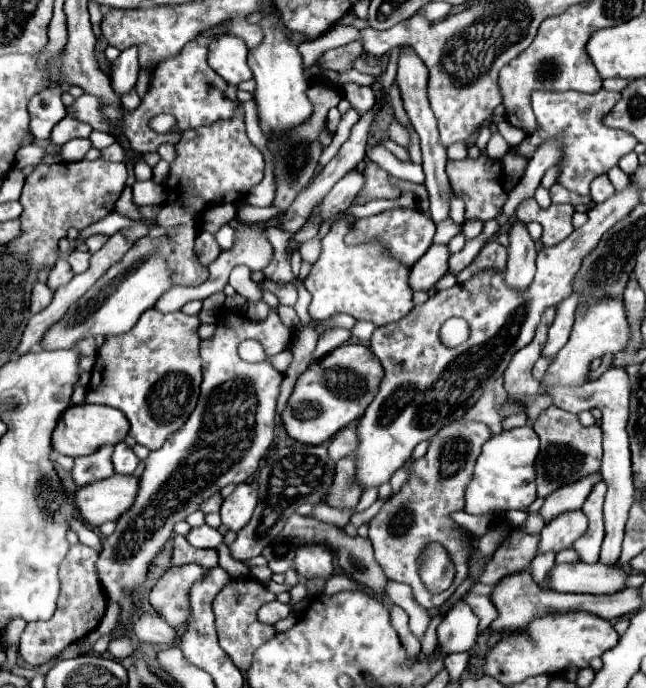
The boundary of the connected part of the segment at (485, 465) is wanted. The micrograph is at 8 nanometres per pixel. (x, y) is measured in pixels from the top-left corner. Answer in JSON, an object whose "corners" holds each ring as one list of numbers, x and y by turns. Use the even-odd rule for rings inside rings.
{"corners":[[531,426,523,428,513,428,503,434,491,436,489,442,485,442,481,456,477,458,475,464,475,476,471,480,471,486,465,492,465,512,469,514,497,514,497,512,507,512,507,510,527,510,529,504,537,498,535,496,535,458,539,450,539,438,531,430]]}

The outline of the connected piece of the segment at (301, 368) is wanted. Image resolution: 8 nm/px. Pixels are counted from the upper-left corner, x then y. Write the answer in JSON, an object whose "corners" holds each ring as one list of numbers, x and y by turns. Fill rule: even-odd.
{"corners":[[303,326,295,336,293,336,293,346,291,346,291,352,293,352,293,364,289,366,289,370,285,372,285,378,283,378,283,384,281,384,281,394,279,394,279,402,277,402,277,414,281,416,281,412,285,410,287,406,287,400,293,392,293,386,297,382,297,378,307,370,307,362,309,362,309,356,311,352,315,350,315,344,317,344,317,330,313,326]]}

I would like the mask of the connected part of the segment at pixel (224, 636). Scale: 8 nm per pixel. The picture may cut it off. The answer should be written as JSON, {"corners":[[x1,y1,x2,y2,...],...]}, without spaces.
{"corners":[[245,578,245,580,231,582,213,600,215,628,217,628,219,644,225,650,225,654,235,662,235,666,239,670,249,670,251,660,253,660,253,652,275,634,275,628,273,626,261,624,257,620,257,610,265,602,271,602,271,600,275,600,275,594,269,592,261,582,257,582,253,578]]}

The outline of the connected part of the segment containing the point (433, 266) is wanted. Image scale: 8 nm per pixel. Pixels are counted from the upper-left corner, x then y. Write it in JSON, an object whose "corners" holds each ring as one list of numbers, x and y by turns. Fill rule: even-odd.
{"corners":[[431,244,421,260,411,268,409,284,413,290,429,290,449,268,451,252,447,244]]}

